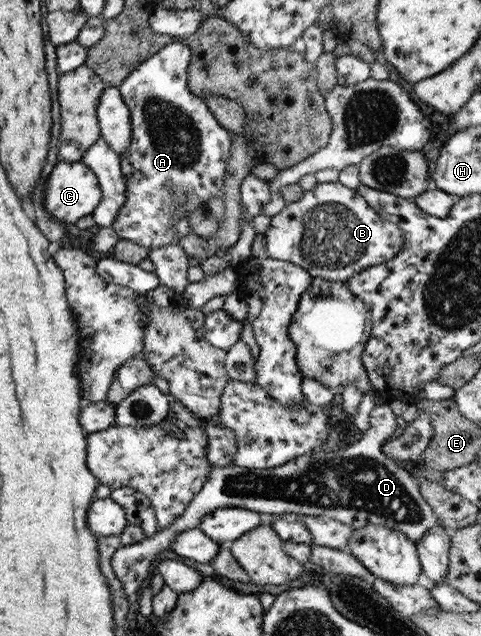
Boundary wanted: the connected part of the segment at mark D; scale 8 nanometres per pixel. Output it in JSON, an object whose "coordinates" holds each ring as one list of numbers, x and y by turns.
{"coordinates":[[375,404,369,411,368,429,356,442,350,442,340,450,326,450,315,447,308,454,282,466,270,469,249,469,236,466,210,465,210,472,202,488,192,497,181,516,176,517,164,529,155,531,148,539,118,547,110,558,112,571,129,599,140,592,150,578,152,566,164,552,168,552,172,540,182,530,198,529,201,518,223,507,244,508,258,515,302,514,303,516,327,517,353,529,370,524,398,530,418,542,424,530,441,528,438,518,419,493,415,479,402,467,385,458,380,444,391,438,401,428,401,421,388,405]]}

